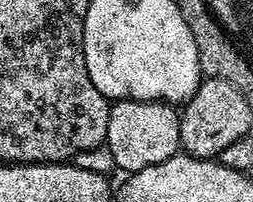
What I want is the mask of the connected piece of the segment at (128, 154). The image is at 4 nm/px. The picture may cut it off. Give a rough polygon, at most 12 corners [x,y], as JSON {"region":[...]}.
{"region":[[159,100],[110,107],[109,156],[132,174],[178,155],[181,117]]}

